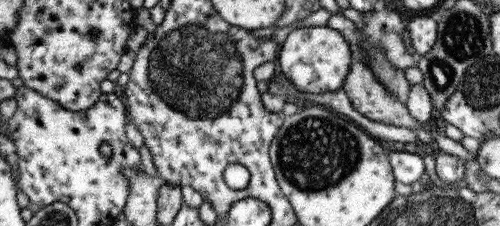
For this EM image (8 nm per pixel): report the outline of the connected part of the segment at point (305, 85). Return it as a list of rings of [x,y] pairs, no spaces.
[[[309,26],[297,28],[287,34],[285,41],[277,52],[278,66],[289,82],[302,93],[319,94],[333,92],[342,88],[350,64],[349,45],[337,30],[326,26]]]

